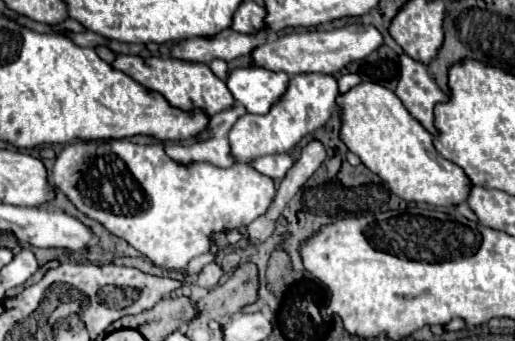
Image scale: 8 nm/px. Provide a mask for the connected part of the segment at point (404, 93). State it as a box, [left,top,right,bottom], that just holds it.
[396,55,448,135]

